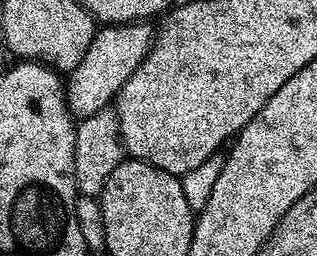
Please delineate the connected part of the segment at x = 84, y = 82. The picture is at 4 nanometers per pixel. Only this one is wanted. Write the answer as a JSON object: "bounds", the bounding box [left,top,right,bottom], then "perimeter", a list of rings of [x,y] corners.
{"bounds":[64,21,155,120],"perimeter":[[[145,21],[135,23],[110,23],[102,26],[96,32],[91,41],[91,45],[87,45],[85,56],[76,60],[73,72],[70,73],[69,79],[64,80],[65,84],[65,101],[69,105],[69,112],[78,120],[91,117],[95,113],[106,110],[116,100],[117,94],[123,89],[123,85],[127,85],[127,81],[131,77],[131,73],[135,73],[135,69],[139,69],[139,65],[143,61],[143,57],[147,57],[150,47],[153,46],[155,38],[154,28]]]}

